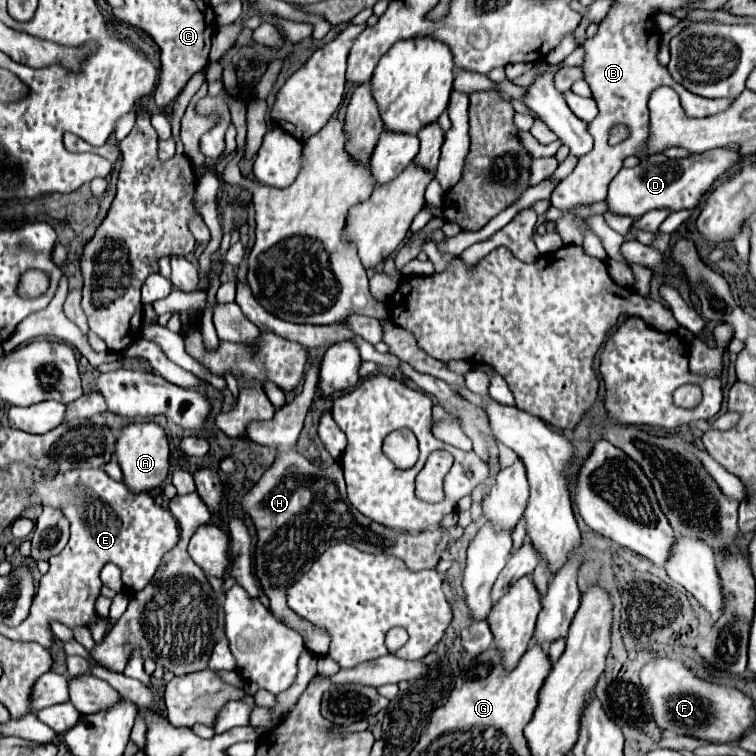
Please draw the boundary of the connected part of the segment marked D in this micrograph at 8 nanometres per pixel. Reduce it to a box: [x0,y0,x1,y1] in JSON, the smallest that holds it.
[607,148,741,218]

